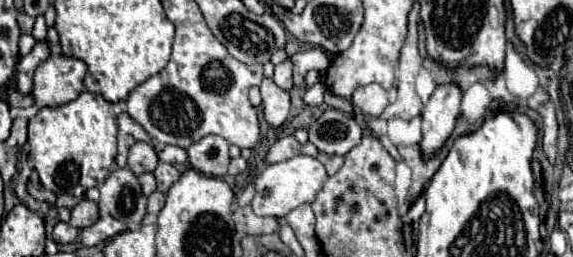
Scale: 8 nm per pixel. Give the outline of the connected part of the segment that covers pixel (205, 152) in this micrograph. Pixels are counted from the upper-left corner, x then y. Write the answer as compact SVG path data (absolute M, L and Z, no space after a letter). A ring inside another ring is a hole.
M208 135L202 141L188 147L188 159L192 169L208 177L224 177L228 173L230 155L228 143L218 135Z

